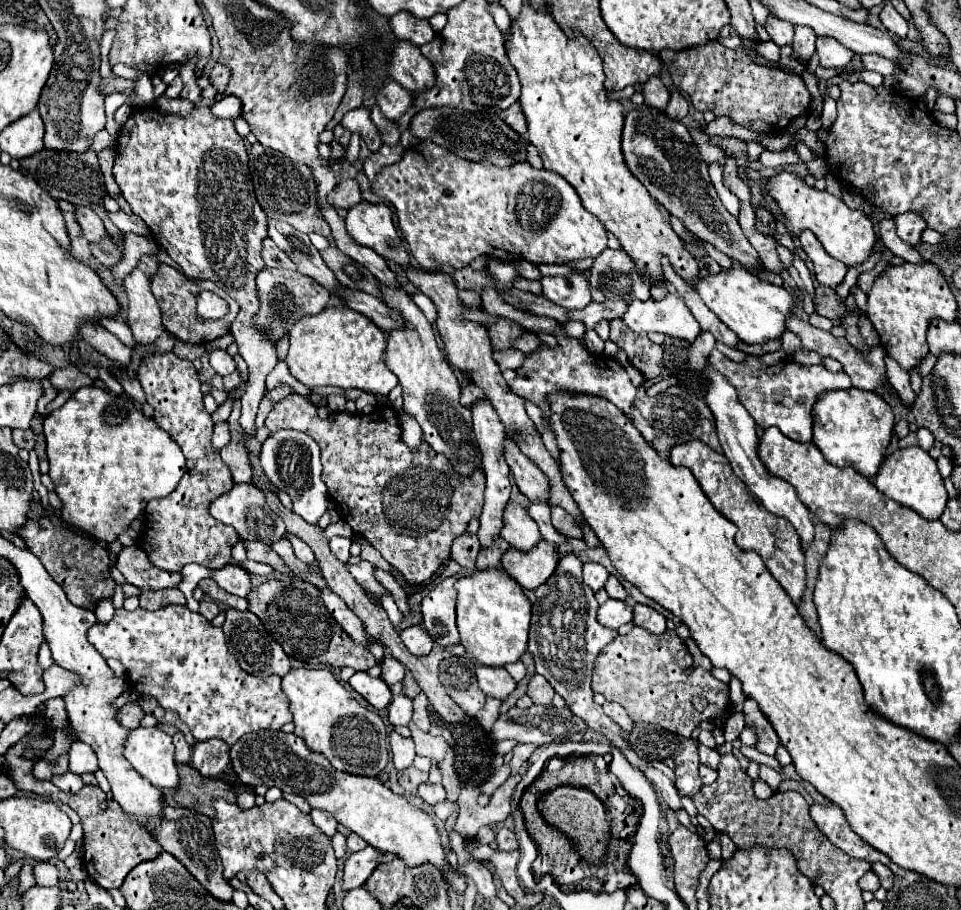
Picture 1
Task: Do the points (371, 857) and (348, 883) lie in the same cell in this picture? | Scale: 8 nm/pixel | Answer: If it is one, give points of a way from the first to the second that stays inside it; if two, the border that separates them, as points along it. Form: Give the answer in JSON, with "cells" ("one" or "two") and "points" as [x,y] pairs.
{"cells":"one","points":[[363,859],[357,881]]}

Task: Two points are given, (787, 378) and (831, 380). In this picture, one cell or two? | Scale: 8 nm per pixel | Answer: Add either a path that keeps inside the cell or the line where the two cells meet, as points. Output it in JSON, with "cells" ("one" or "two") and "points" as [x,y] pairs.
{"cells":"one","points":[[809,376]]}

